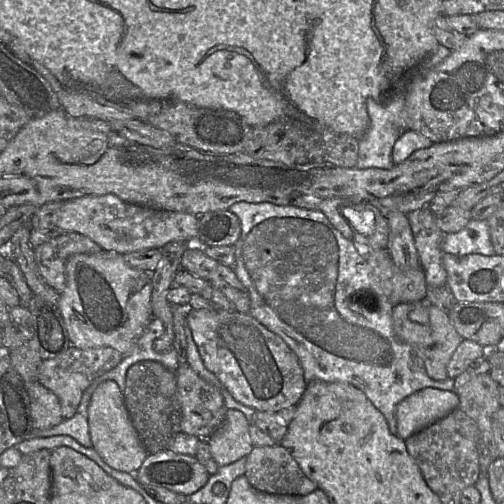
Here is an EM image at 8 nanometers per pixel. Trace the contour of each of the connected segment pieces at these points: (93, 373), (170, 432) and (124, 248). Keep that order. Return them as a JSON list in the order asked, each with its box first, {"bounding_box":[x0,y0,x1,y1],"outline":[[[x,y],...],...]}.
[{"bounding_box":[38,345,125,419],"outline":[[[71,345],[51,359],[43,361],[38,369],[38,381],[60,400],[64,419],[75,415],[85,390],[107,371],[116,367],[125,357],[112,347],[80,349]]]},{"bounding_box":[124,361,182,454],"outline":[[[139,361],[127,370],[124,403],[148,454],[166,450],[173,437],[181,432],[182,414],[176,396],[176,383],[176,371],[171,371],[156,361]]]},{"bounding_box":[56,194,197,254],"outline":[[[115,194],[87,195],[64,200],[57,211],[56,228],[89,237],[103,250],[125,254],[147,248],[162,248],[168,242],[189,244],[197,234],[197,215],[157,210],[123,201]]]}]

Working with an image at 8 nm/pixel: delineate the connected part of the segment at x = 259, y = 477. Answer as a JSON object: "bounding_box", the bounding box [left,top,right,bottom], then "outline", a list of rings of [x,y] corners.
{"bounding_box":[244,444,318,496],"outline":[[[279,444],[254,447],[246,457],[244,476],[252,487],[268,494],[305,496],[318,488]]]}

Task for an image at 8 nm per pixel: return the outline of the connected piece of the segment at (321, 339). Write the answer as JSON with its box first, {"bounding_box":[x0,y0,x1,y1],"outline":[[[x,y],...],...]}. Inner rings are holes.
{"bounding_box":[229,201,454,435],"outline":[[[245,201],[233,204],[229,208],[229,211],[234,213],[241,223],[241,235],[233,245],[235,255],[233,269],[240,282],[249,292],[250,314],[271,331],[278,334],[295,352],[304,371],[304,377],[307,383],[312,380],[321,380],[324,382],[344,382],[357,387],[384,415],[389,430],[393,435],[398,435],[396,407],[406,397],[424,388],[454,391],[454,379],[449,377],[444,381],[431,379],[426,372],[424,361],[417,354],[416,350],[411,345],[397,338],[393,329],[392,310],[394,306],[384,294],[380,282],[368,264],[364,253],[357,248],[353,240],[345,238],[342,233],[334,227],[323,212],[295,206],[280,206],[268,202],[249,203]],[[371,306],[376,307],[374,318],[373,312],[369,310]]]}

